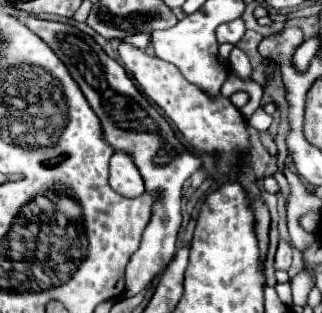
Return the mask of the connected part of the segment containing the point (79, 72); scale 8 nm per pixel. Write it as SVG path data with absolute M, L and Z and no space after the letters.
M34 16L26 18L24 22L66 64L72 78L84 92L90 108L100 118L104 140L114 148L114 152L126 152L132 156L138 172L144 178L146 192L156 194L152 218L144 230L142 244L126 266L126 296L134 296L142 292L174 258L176 238L182 224L182 188L192 172L200 168L200 158L180 144L166 118L142 96L142 92L128 78L126 70L116 60L108 58L88 34L70 24L48 22Z

